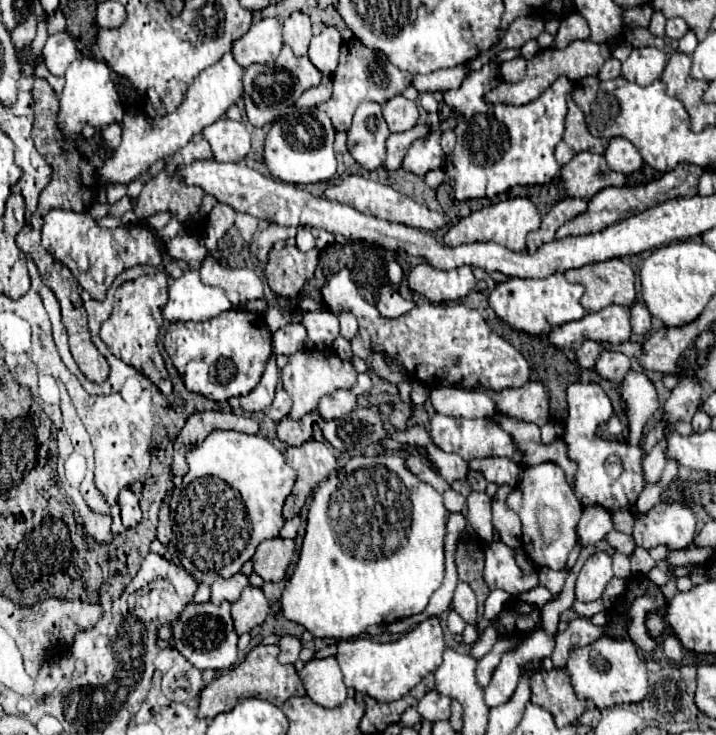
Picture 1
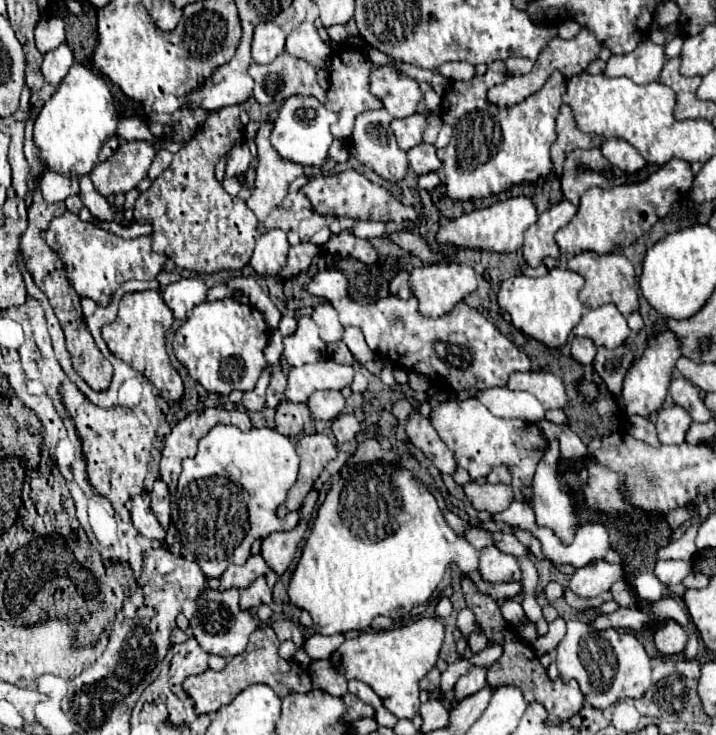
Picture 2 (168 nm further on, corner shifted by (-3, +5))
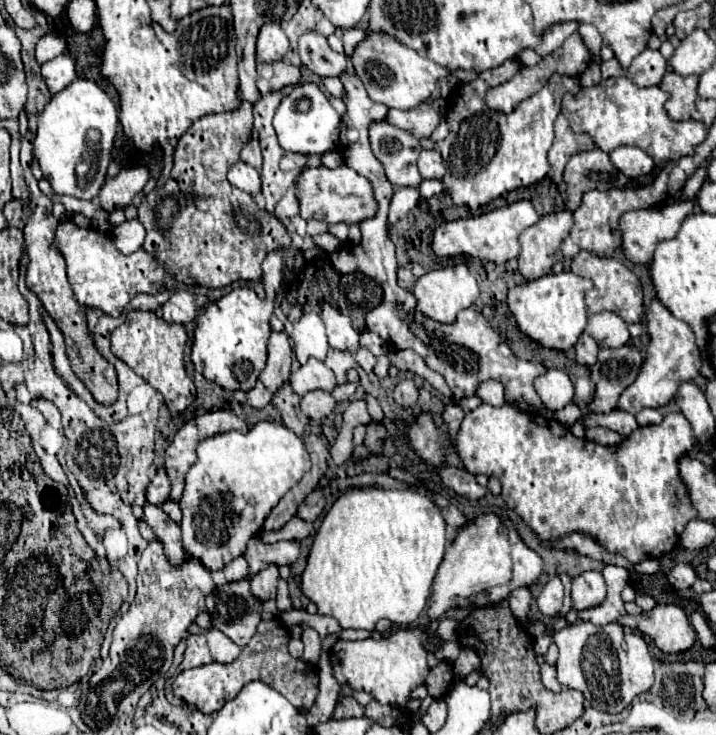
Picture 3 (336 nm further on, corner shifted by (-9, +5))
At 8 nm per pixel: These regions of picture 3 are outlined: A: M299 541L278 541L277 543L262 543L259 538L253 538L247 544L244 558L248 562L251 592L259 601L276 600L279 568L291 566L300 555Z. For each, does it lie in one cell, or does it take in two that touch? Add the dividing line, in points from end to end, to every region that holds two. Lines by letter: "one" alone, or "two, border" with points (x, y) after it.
A: two, border (278, 568), (274, 564), (268, 564), (249, 576)

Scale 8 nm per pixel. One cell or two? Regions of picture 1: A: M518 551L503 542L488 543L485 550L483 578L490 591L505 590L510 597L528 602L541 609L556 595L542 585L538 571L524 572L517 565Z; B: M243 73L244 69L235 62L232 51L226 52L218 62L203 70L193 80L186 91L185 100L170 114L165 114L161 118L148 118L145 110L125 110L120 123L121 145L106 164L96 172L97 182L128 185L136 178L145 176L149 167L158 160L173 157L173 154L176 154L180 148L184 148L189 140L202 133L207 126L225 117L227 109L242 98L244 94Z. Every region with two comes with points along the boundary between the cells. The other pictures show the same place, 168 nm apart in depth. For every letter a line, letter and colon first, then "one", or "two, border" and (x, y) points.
A: two, border (542, 586), (533, 587), (515, 596)
B: one

